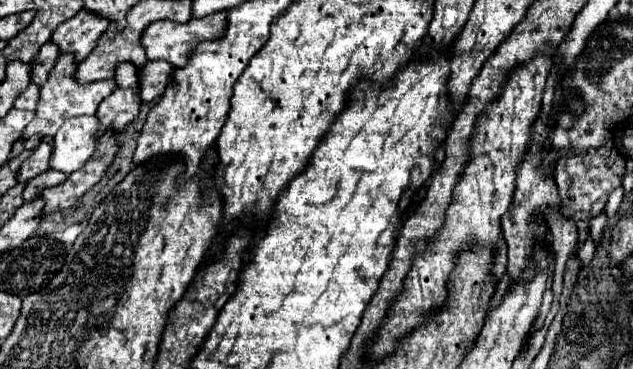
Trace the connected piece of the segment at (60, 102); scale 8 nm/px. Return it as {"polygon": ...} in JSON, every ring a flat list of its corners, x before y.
{"polygon":[[63,54,57,60,53,70,49,72,49,80,41,86,41,98,39,98,39,104,37,104,35,120,25,128,23,138,29,138,33,134,53,136,67,118,83,116,83,114,95,114,99,102,117,88,115,80,99,80,99,82,91,82,91,84,79,84,77,78,75,78,75,70,77,70,75,54]]}

